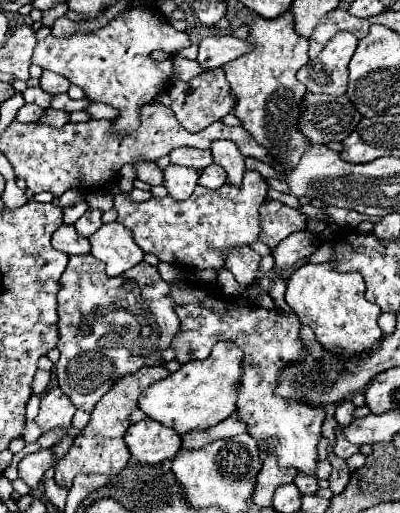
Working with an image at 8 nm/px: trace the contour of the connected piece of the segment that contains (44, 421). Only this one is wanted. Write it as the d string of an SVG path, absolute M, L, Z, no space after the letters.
M51 388L41 398L41 408L35 422L43 432L49 432L55 428L69 428L73 414L75 414L75 408L71 400L67 400L67 396L59 388Z

